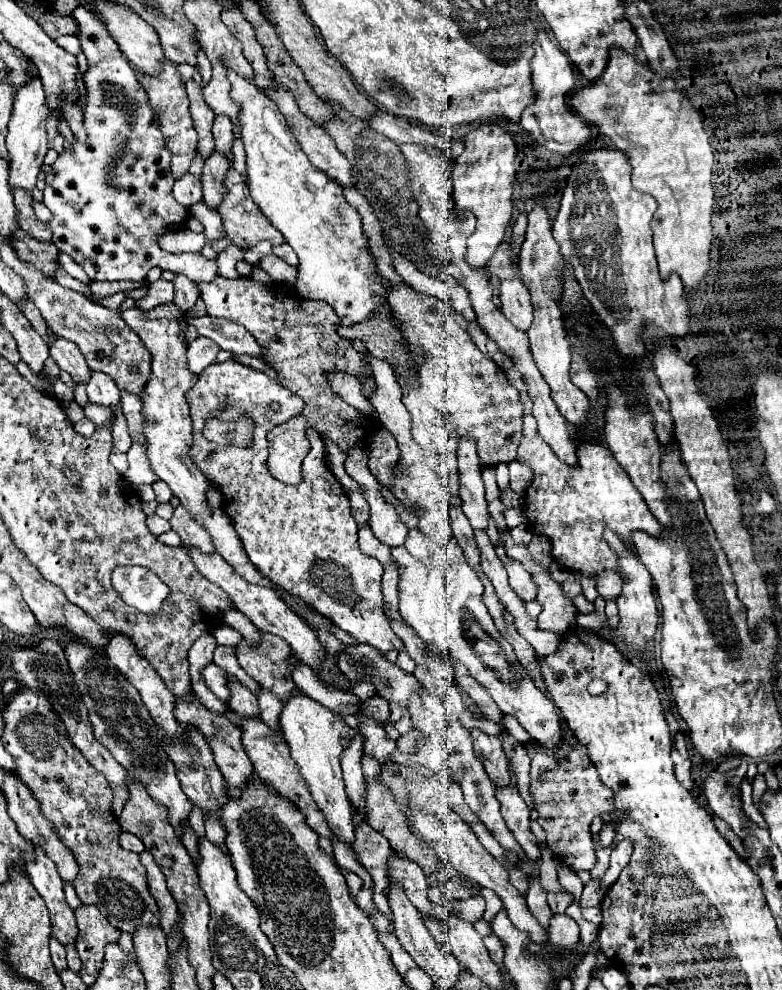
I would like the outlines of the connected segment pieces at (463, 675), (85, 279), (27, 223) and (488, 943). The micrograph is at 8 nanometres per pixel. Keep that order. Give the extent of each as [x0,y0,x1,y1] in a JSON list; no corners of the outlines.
[[450,658,504,724],[58,251,91,284],[14,190,52,242],[484,934,504,968]]

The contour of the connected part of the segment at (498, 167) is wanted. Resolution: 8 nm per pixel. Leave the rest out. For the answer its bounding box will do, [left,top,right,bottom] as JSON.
[452,124,516,268]

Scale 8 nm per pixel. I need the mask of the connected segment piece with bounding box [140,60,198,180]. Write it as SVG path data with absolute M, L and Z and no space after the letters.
M166 60L162 64L162 74L158 78L150 78L150 76L142 76L140 84L142 88L146 90L148 94L148 100L150 100L150 106L152 106L152 112L160 124L160 130L166 138L166 148L170 150L172 154L172 162L170 162L170 172L174 176L174 180L180 180L184 174L188 174L188 168L194 160L194 154L196 154L196 140L198 140L198 134L192 126L192 118L190 118L190 112L188 112L188 96L186 96L186 86L182 84L180 76L178 76L178 70L176 70L176 64L172 64L170 60Z

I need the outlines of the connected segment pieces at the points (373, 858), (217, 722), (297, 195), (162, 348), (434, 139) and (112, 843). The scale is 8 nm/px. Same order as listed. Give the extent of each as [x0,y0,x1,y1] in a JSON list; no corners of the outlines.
[[352,822,392,910],[174,694,254,798],[230,74,390,326],[120,308,276,588],[368,110,454,162],[2,688,160,936]]

